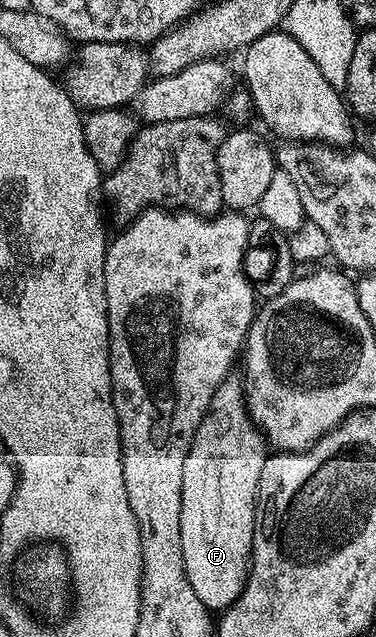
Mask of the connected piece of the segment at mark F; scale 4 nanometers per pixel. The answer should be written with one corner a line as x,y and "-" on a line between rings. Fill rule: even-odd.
235,379
223,381
214,391
210,407
188,448
186,463
182,463
182,563
194,595
210,611
231,607
248,581
258,479
262,479
265,456
264,435
248,414
243,384

